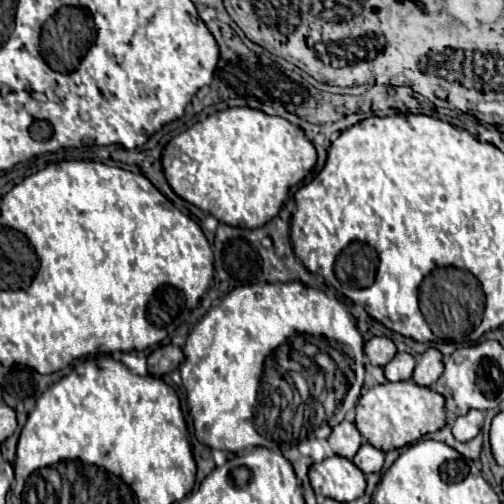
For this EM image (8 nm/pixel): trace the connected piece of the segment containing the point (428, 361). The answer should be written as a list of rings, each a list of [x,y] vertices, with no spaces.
[[[427,349],[421,355],[421,359],[413,371],[413,381],[417,385],[431,387],[441,377],[441,373],[443,373],[443,355],[437,349]]]

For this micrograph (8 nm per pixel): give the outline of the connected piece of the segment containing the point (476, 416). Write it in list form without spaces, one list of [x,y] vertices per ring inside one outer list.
[[[471,409],[467,415],[457,417],[453,423],[453,435],[457,441],[471,441],[483,427],[483,413]]]

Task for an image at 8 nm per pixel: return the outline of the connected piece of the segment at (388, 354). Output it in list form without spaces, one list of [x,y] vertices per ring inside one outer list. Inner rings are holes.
[[[373,337],[371,341],[365,343],[365,355],[369,357],[371,365],[385,367],[395,357],[395,353],[397,353],[397,349],[395,349],[393,341],[387,337]]]

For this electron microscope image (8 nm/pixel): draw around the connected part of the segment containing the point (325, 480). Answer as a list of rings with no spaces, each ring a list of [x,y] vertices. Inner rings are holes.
[[[333,455],[311,465],[309,480],[317,495],[331,497],[341,503],[351,503],[365,491],[365,475],[353,461],[341,455]]]

